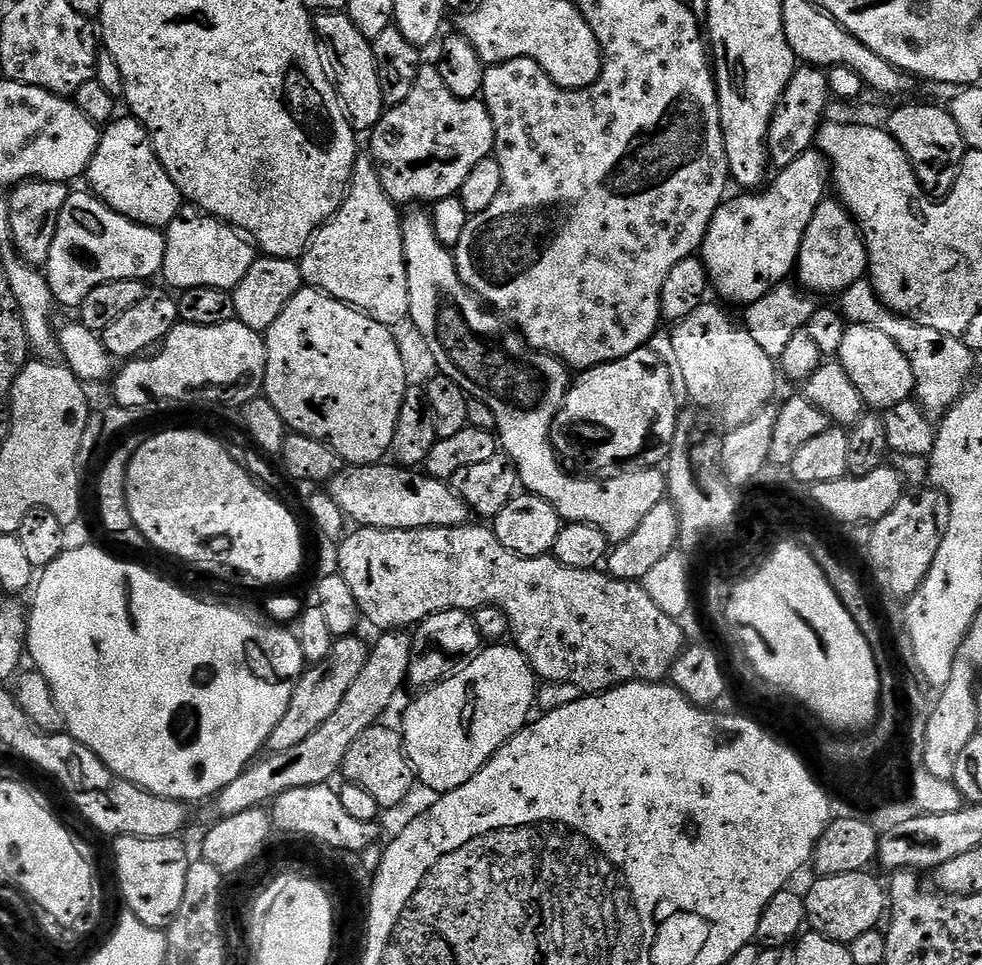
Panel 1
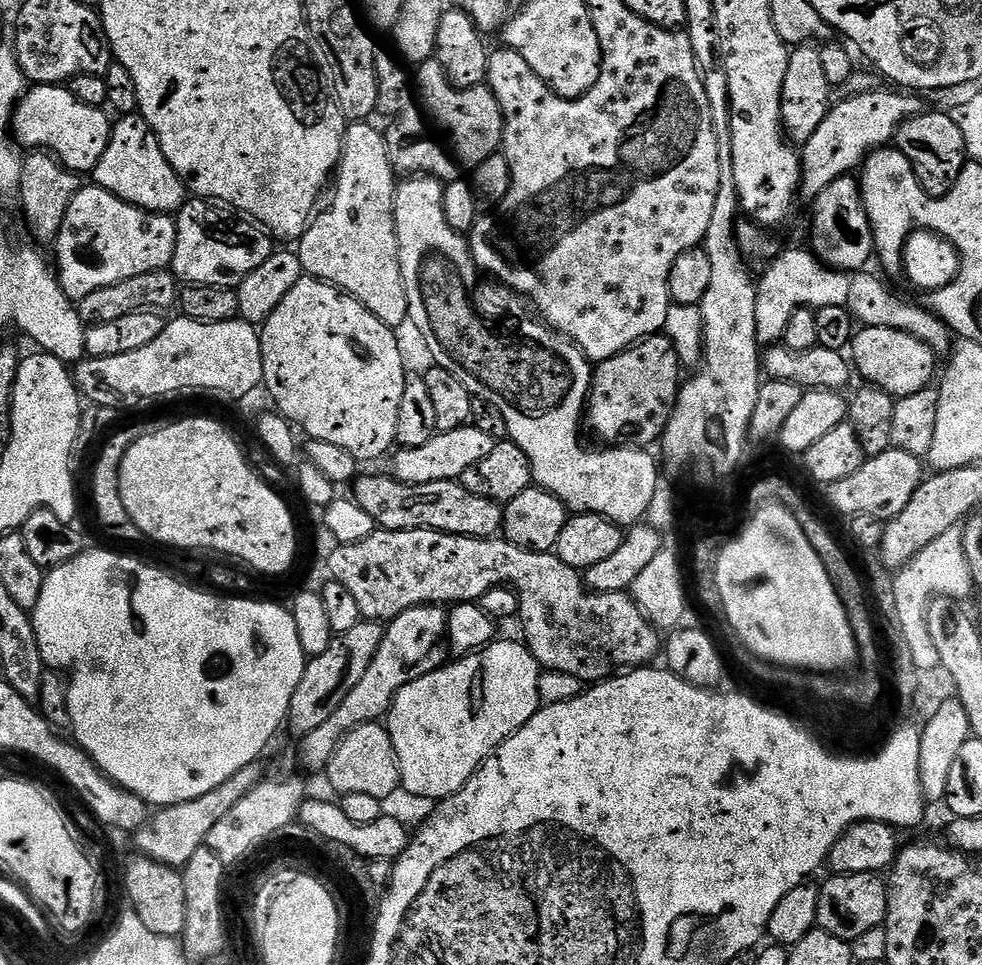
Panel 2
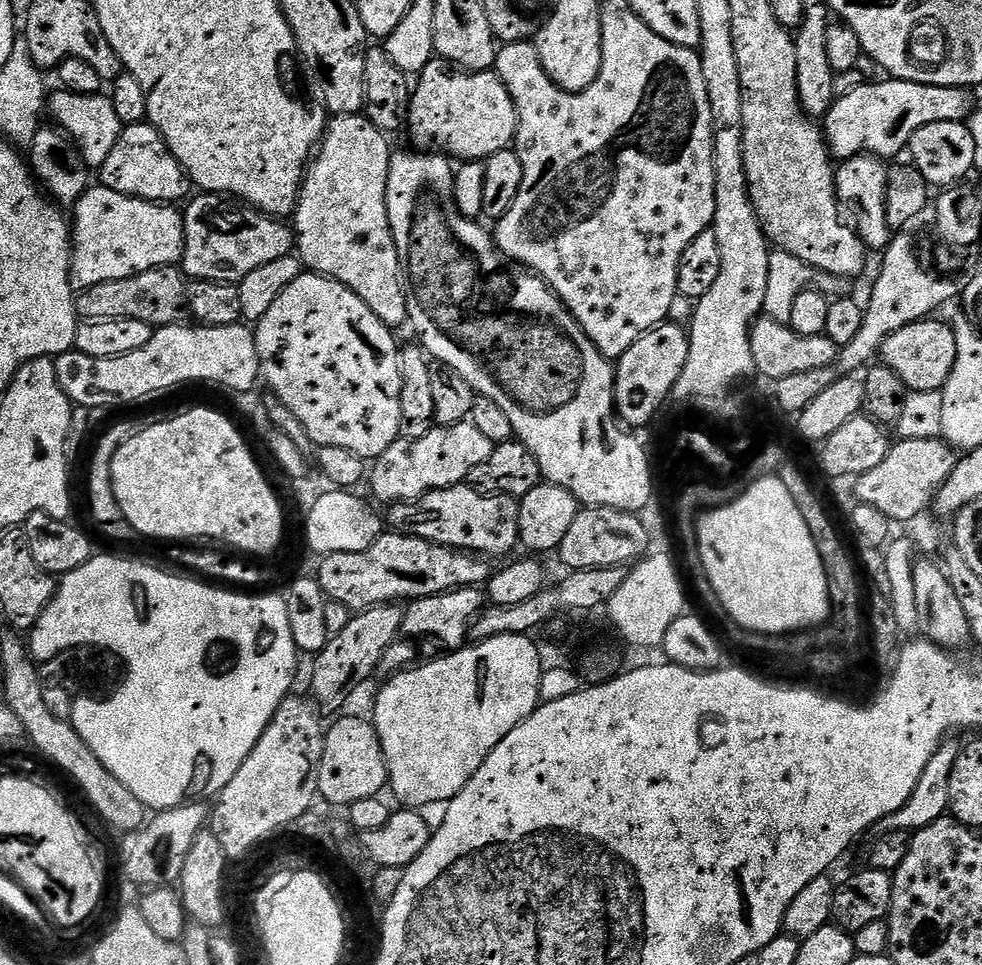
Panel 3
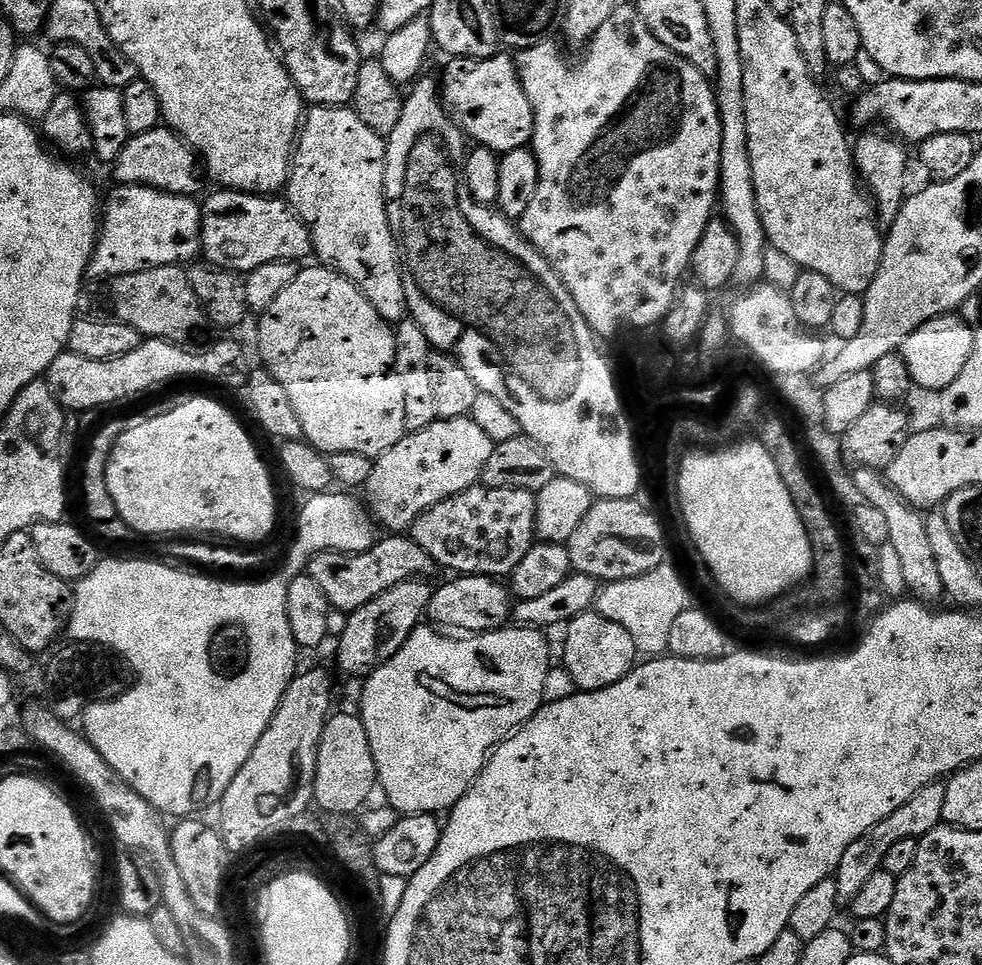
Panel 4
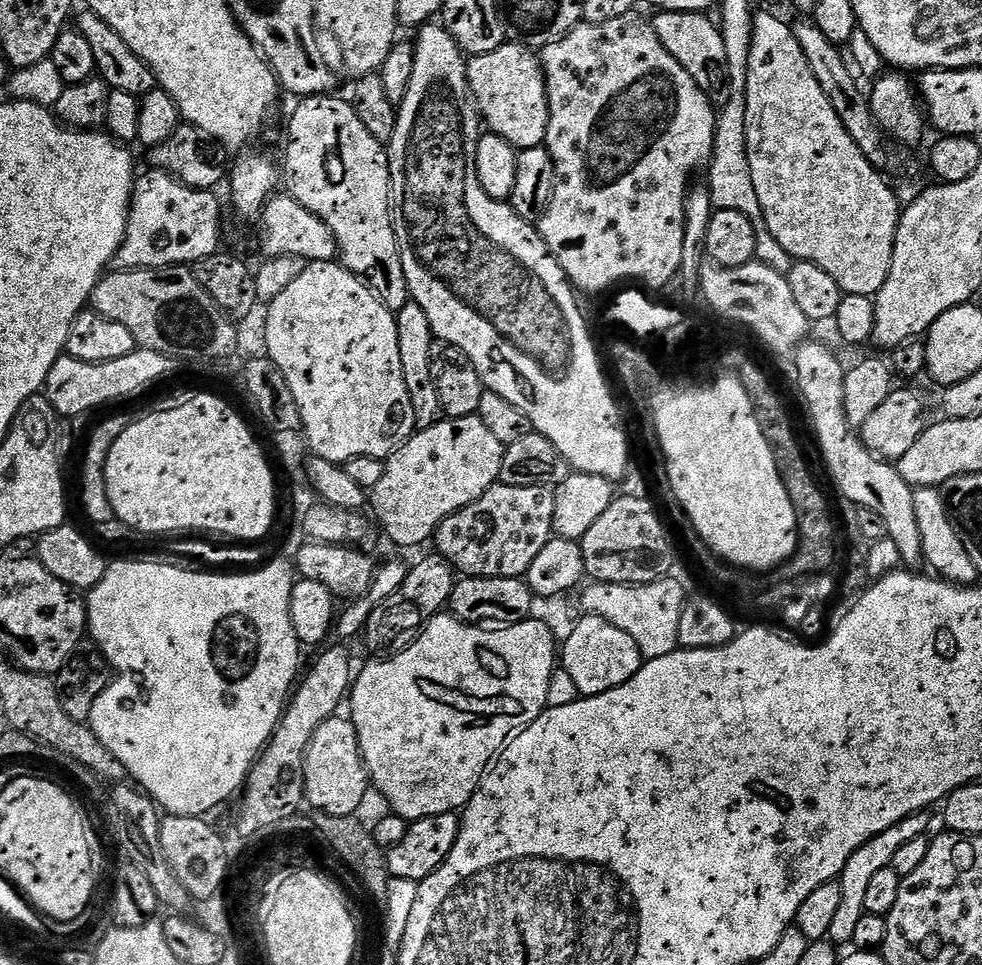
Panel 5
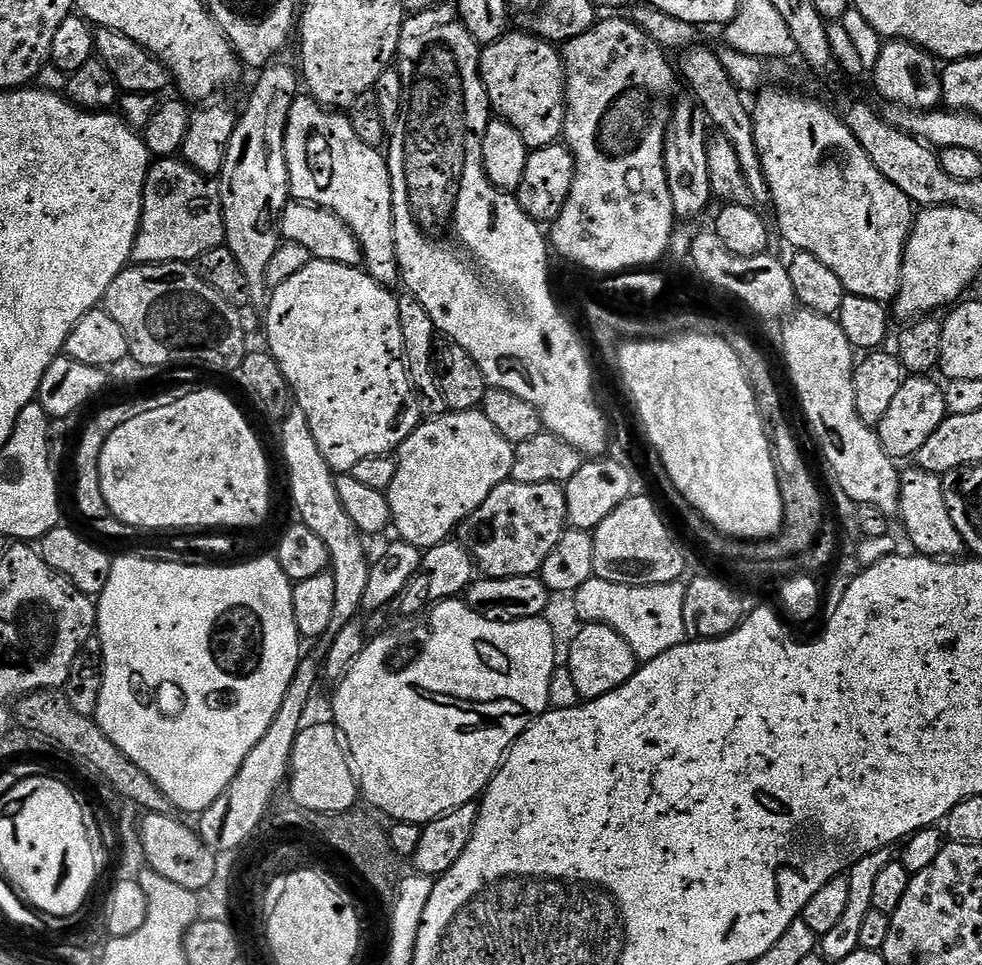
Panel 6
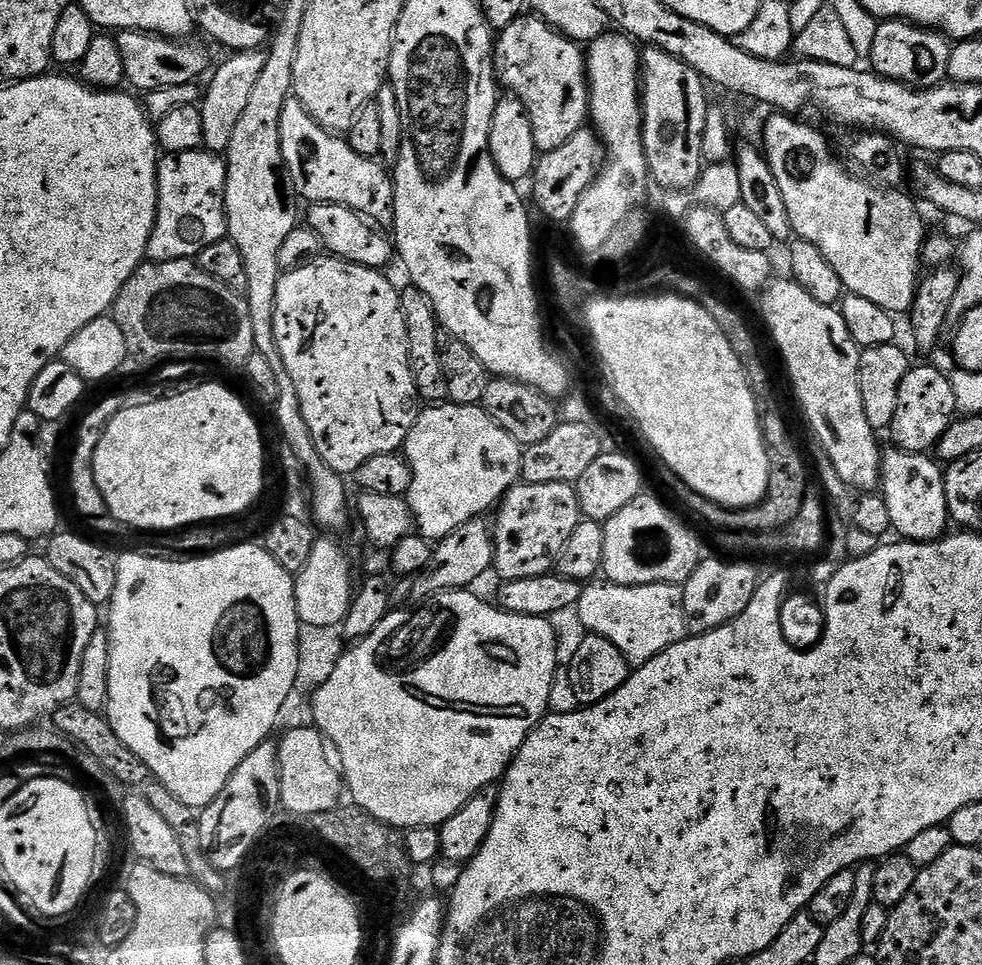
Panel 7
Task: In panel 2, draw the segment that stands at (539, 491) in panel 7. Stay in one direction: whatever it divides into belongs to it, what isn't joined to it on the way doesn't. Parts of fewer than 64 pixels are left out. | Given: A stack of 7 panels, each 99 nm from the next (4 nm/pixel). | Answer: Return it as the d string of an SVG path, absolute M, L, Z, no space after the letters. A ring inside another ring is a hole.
M391 474L363 476L355 481L354 501L381 529L401 532L429 528L435 532L470 538L496 538L501 535L504 526L502 505L496 500L478 498L478 494L470 494L470 490L466 490L466 486L459 480L404 484Z

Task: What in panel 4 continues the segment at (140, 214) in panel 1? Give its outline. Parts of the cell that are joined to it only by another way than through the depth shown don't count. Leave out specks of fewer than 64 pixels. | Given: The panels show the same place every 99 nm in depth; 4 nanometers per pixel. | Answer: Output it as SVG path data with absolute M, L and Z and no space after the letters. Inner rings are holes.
M167 126L146 130L146 134L129 136L122 154L118 154L114 171L116 171L115 183L120 186L141 184L147 188L157 188L160 192L179 196L196 198L201 195L201 169L198 167L198 157L190 145Z

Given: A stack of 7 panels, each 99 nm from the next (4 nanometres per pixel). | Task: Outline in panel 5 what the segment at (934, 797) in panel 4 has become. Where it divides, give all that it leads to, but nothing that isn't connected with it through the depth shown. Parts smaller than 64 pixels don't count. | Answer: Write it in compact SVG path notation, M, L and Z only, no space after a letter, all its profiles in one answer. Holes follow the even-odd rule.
M922 811L916 812L910 818L902 818L902 822L898 822L894 826L890 826L890 830L870 838L870 842L858 846L858 850L854 850L854 854L850 854L850 862L846 862L842 874L838 877L842 886L842 903L827 934L827 939L831 940L833 944L837 946L851 945L854 929L858 927L858 922L865 914L866 890L871 880L874 879L874 874L878 874L878 870L890 868L894 854L898 854L898 849L906 842L910 842L910 838L918 838L929 831L927 829L928 815L927 811Z

